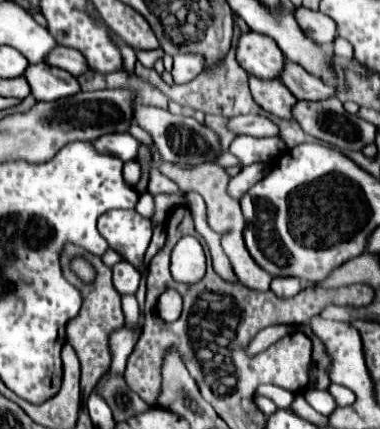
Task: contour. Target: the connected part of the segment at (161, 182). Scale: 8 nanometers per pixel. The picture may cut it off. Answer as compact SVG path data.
M153 166L153 168L151 168L151 180L149 180L149 190L153 190L153 192L151 192L153 196L157 196L157 194L163 194L163 192L183 194L183 192L179 190L179 186L177 186L177 184L175 184L173 180L169 180L169 178L161 176L161 172L157 170L157 166Z

